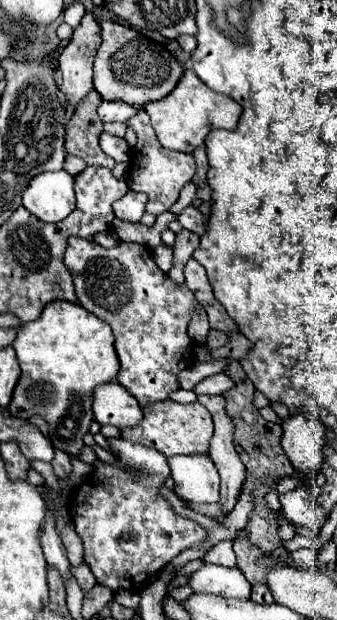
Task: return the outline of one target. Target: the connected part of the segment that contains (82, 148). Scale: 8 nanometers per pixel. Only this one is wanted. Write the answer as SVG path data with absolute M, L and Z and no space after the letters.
M91 92L87 100L83 98L83 102L67 124L65 148L69 154L83 158L89 166L105 166L111 170L115 160L111 160L99 148L99 134L103 130L103 122L97 118L99 104L101 96L97 92Z

